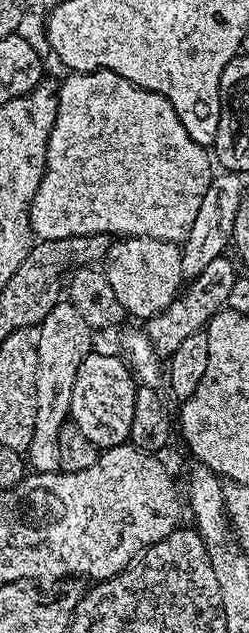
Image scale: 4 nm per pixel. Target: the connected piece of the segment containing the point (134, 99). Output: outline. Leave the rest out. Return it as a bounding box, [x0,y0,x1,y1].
[31,69,213,243]

